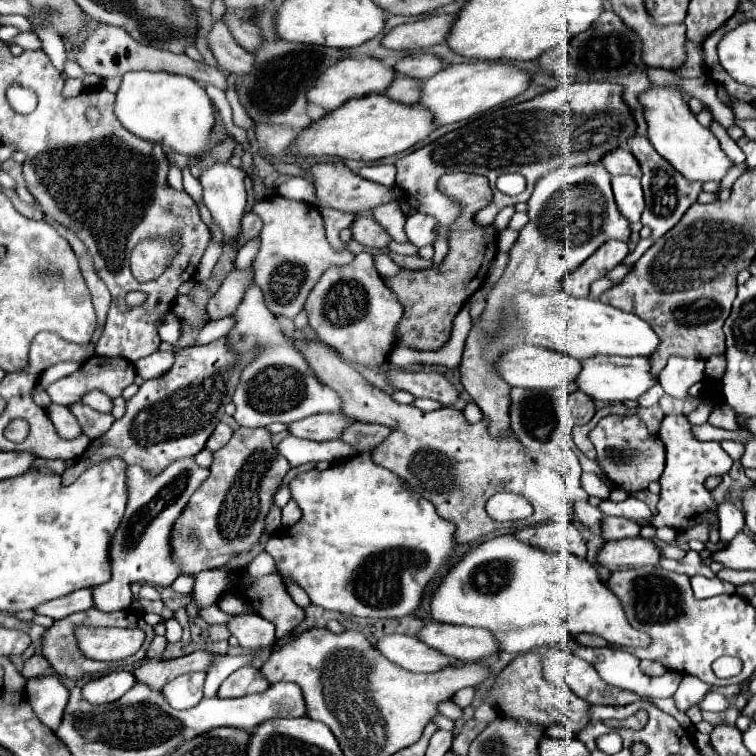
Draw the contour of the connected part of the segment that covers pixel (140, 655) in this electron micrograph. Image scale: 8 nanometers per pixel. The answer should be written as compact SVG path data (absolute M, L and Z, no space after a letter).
M90 608L86 612L76 612L76 614L70 614L62 620L56 620L46 632L44 632L44 638L42 638L42 654L46 656L46 660L52 664L52 668L56 670L56 674L60 676L68 676L72 680L76 678L82 678L82 676L88 676L88 674L100 674L100 672L106 672L106 670L116 670L116 668L122 668L122 666L130 666L134 662L140 662L146 658L146 650L148 646L144 644L134 656L126 658L126 660L118 660L118 662L94 662L94 660L88 660L84 658L84 654L80 654L80 650L76 650L76 638L74 638L74 626L78 624L86 624L86 622L112 622L112 624L86 624L86 626L118 626L118 628L128 628L128 626L136 626L136 628L142 628L146 632L146 640L144 642L152 642L152 638L156 636L154 634L154 628L150 624L144 622L144 618L136 616L138 612L134 610L120 610L120 612L112 612L112 614L104 614L96 608Z

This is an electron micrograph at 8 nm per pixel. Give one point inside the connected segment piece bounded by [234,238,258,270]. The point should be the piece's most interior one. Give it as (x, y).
(244, 259)

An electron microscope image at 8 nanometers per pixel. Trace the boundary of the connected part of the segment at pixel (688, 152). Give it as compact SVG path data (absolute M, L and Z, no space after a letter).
M650 86L638 96L638 100L642 104L644 120L648 124L648 140L662 158L666 158L676 170L680 170L692 180L708 182L722 180L726 176L732 162L720 150L718 138L696 120L680 90L666 86Z

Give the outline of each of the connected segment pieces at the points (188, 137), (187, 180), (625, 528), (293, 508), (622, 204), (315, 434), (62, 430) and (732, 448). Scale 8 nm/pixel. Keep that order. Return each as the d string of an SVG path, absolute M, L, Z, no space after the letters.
M128 72L116 92L114 114L134 136L158 142L164 148L204 162L210 156L210 134L214 126L214 106L204 88L188 76L166 72Z
M184 168L182 174L184 174L184 190L194 198L194 202L202 202L202 186L198 178L194 178L188 168Z
M604 516L602 518L602 538L604 540L620 540L628 536L638 536L640 526L628 518L620 516Z
M290 500L284 508L282 508L282 526L288 528L288 526L294 526L296 520L300 520L302 516L302 510L298 508L298 504L294 500Z
M614 176L612 178L612 190L616 198L616 206L620 214L628 222L638 222L640 214L644 210L644 196L642 196L642 186L640 178L636 176Z
M316 414L288 424L288 431L299 438L323 442L339 439L344 426L352 422L344 414Z
M50 404L50 406L48 406L48 416L50 416L50 420L54 422L56 432L58 432L60 438L72 440L72 438L82 436L82 428L80 428L76 416L70 412L68 406L56 406L56 404Z
M723 440L719 443L734 461L740 460L744 453L744 446L741 443L733 440Z

